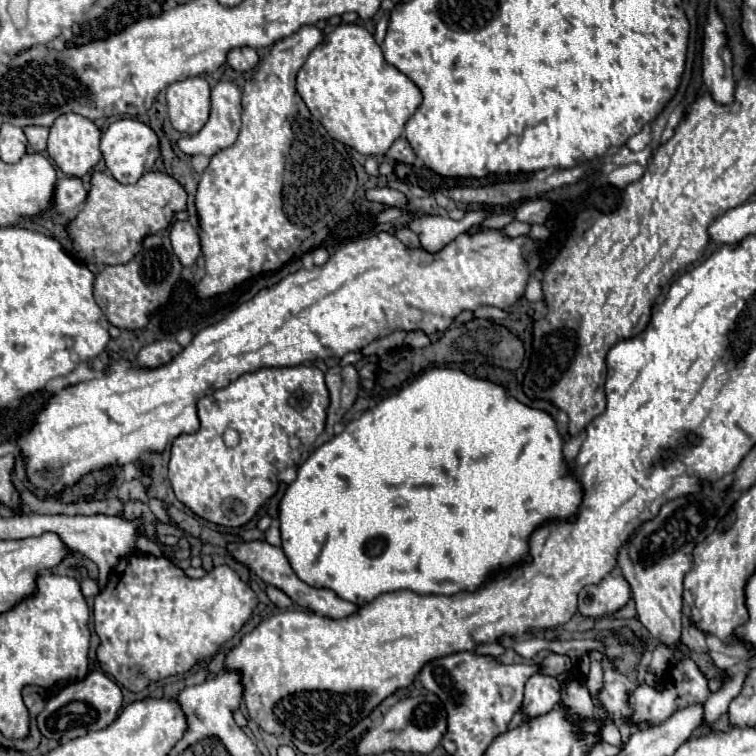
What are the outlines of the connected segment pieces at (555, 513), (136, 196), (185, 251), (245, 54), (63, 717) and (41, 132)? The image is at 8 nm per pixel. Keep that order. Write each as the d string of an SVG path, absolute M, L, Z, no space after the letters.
M429 368L401 392L389 396L373 410L367 410L357 420L349 422L339 436L321 444L303 464L299 464L297 478L289 484L279 502L279 528L285 556L305 584L331 588L339 598L353 604L367 604L379 594L397 590L411 590L415 594L457 594L461 590L479 588L495 570L529 560L529 534L553 518L573 520L581 504L581 496L583 488L571 474L569 464L563 460L563 440L557 432L555 420L547 412L533 410L515 398L507 398L505 388L489 380L471 378L461 370Z
M93 172L83 210L65 226L73 242L73 256L83 264L125 264L143 244L143 238L167 228L177 210L185 210L183 186L163 172L145 172L135 184L119 184L103 172Z
M173 222L169 238L171 238L173 252L179 256L181 264L193 266L195 260L199 258L199 254L201 254L197 230L189 222Z
M235 48L229 52L227 56L227 62L233 70L237 72L247 72L247 70L253 70L259 62L259 56L253 48Z
M95 670L95 672L89 672L87 678L65 686L57 696L53 696L47 702L45 710L37 716L37 724L45 738L61 740L63 734L65 736L71 734L73 738L77 738L77 736L83 736L83 730L103 730L105 726L109 726L117 718L121 704L123 704L121 688L105 672Z
M25 126L23 132L25 132L27 142L29 142L33 152L45 152L49 128L43 128L43 126Z

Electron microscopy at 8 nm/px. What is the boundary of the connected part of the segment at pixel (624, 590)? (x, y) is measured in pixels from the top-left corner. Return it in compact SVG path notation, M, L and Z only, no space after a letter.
M611 574L599 584L585 586L579 592L579 612L591 618L603 618L621 610L631 598L629 582L621 574Z

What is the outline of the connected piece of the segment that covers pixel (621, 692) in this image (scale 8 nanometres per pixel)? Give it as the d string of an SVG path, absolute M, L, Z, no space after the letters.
M619 682L605 684L605 688L603 688L601 694L599 694L599 698L601 698L601 702L603 702L603 706L605 706L605 710L609 712L609 718L611 718L613 722L617 722L617 720L623 718L621 710L625 708L625 696L627 696L627 690L625 690L625 686L619 684Z

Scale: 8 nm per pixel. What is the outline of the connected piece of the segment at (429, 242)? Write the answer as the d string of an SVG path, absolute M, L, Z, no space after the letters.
M467 212L463 220L451 220L451 218L441 218L437 216L421 216L421 218L411 218L409 228L413 232L419 232L421 246L429 252L441 250L445 244L449 244L455 236L461 232L467 232L471 226L479 224L487 212Z

